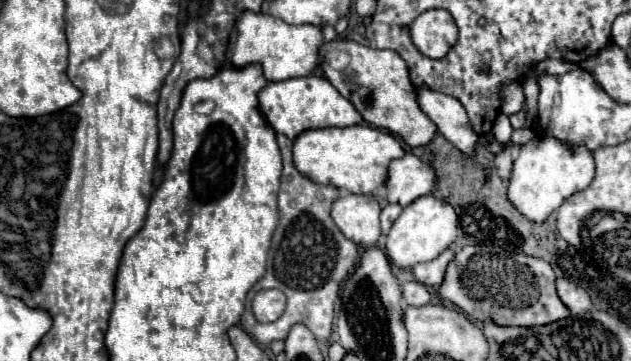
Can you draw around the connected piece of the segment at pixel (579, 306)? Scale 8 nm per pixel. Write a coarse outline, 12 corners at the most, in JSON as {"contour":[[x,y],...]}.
{"contour":[[557,279],[557,295],[573,315],[591,311],[589,293]]}

